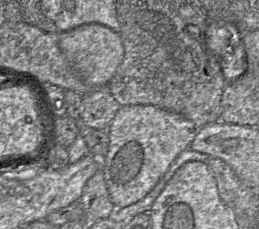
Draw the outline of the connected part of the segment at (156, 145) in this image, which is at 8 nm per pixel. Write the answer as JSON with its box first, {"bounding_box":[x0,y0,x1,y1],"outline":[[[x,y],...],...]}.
{"bounding_box":[101,105,197,208],"outline":[[[153,105],[121,106],[107,128],[109,146],[101,169],[115,208],[141,200],[158,183],[172,161],[189,148],[197,130],[194,123],[174,112]]]}

